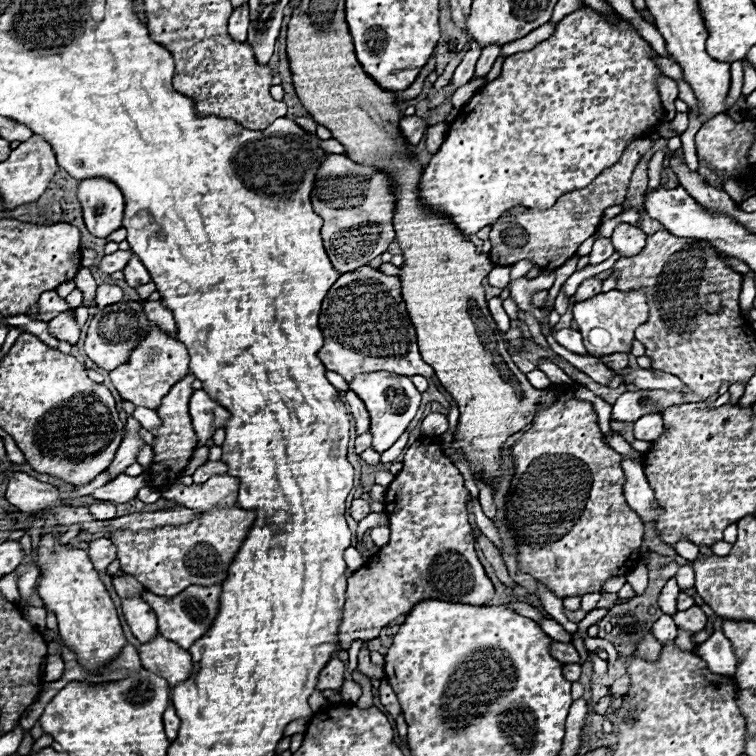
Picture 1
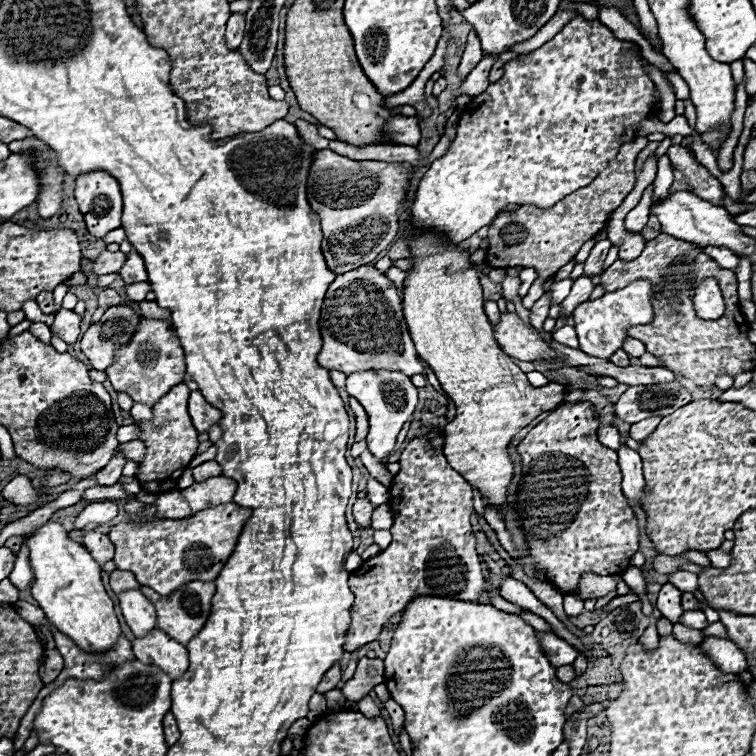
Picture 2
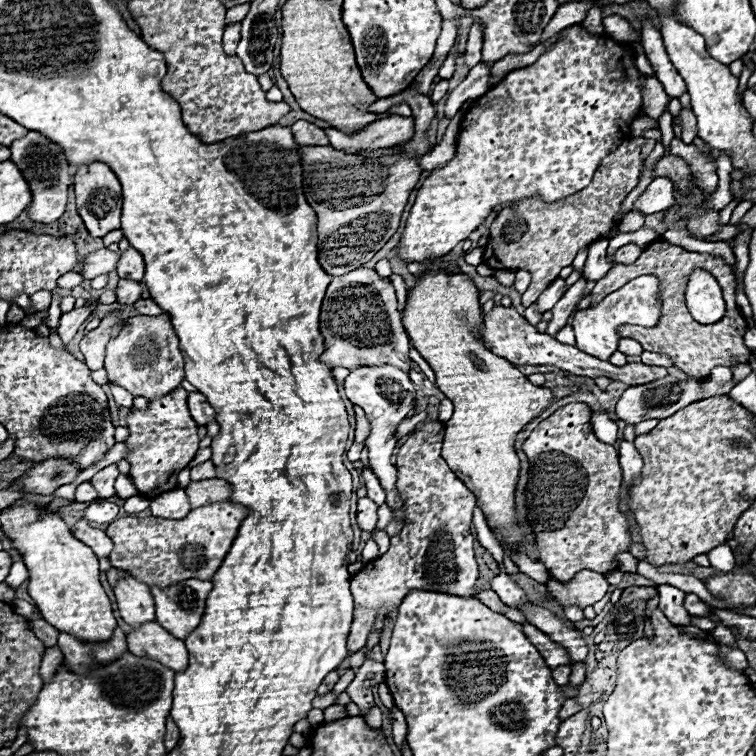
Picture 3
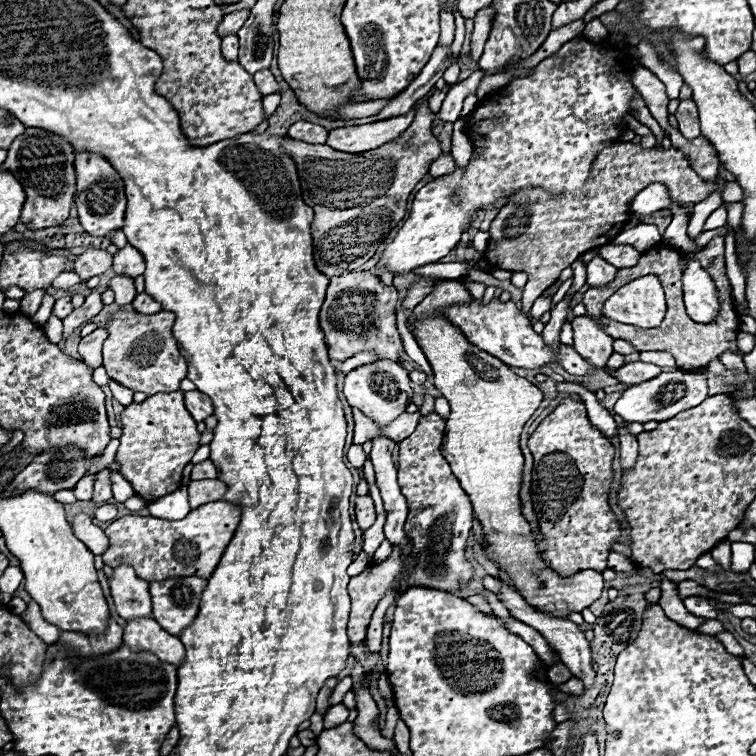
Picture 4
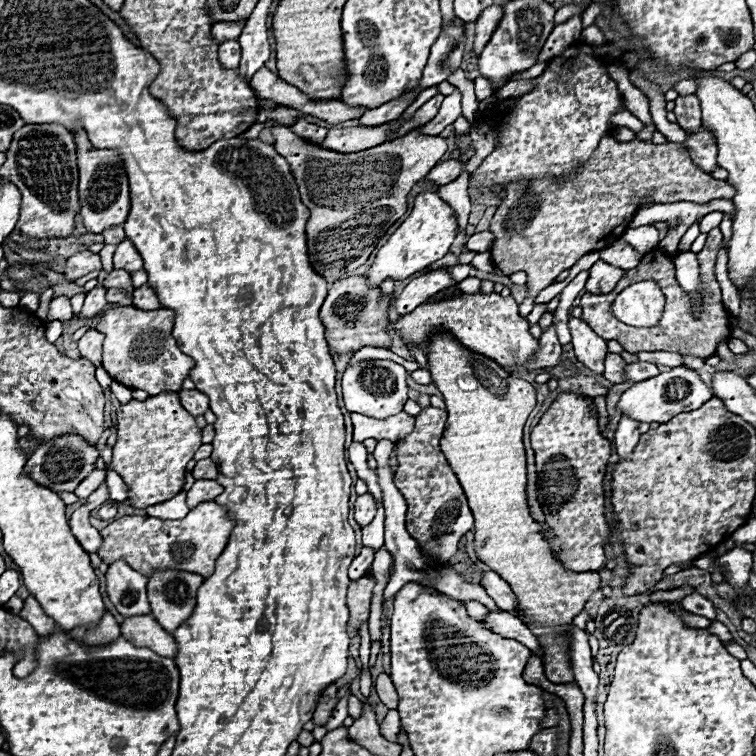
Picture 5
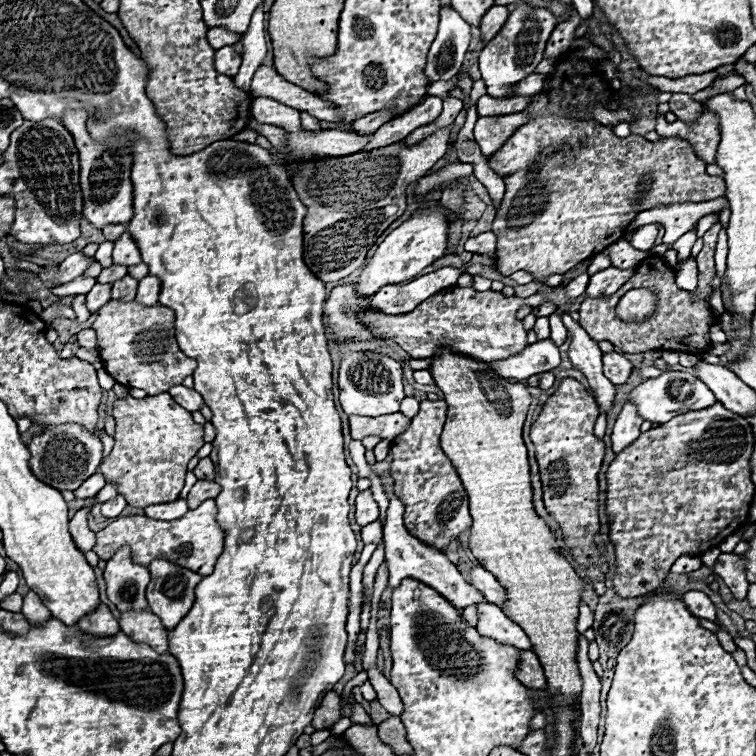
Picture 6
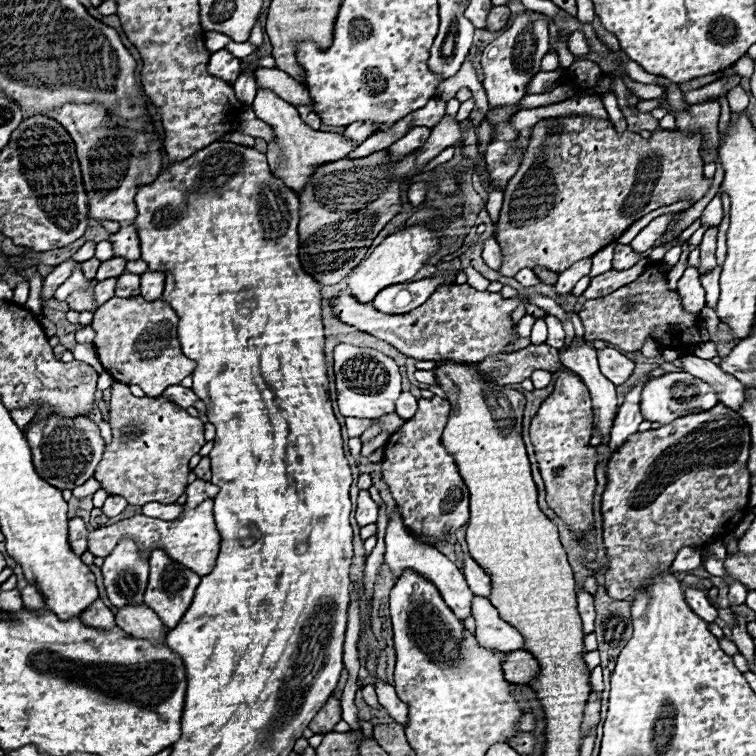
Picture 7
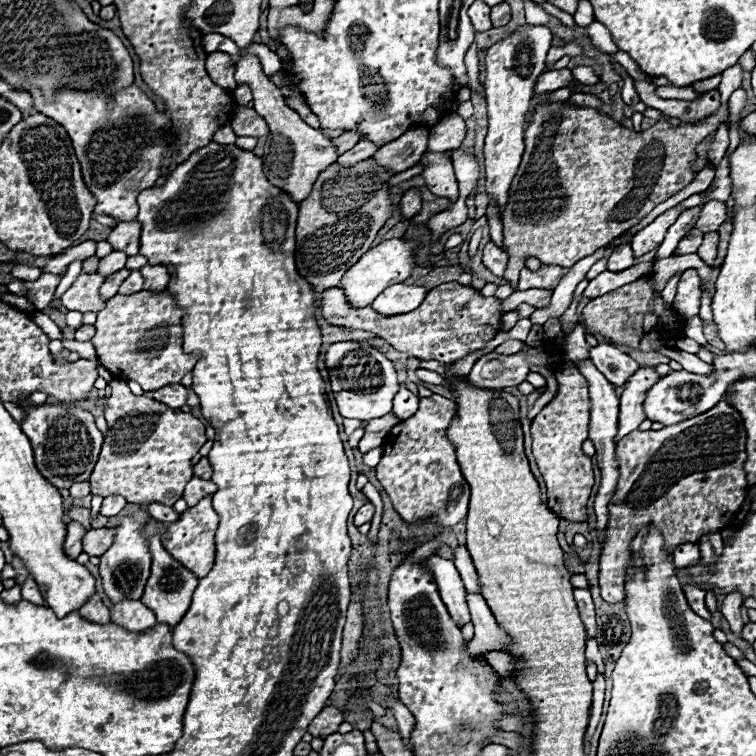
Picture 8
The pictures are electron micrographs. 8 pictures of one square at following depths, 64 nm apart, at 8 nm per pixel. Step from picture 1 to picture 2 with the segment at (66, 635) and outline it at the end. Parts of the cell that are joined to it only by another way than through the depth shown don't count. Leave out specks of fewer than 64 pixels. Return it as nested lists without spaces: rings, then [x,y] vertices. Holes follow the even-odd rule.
[[[48,520],[44,526],[34,530],[32,534],[24,534],[22,542],[28,546],[28,560],[30,568],[34,572],[34,582],[32,582],[32,596],[38,600],[38,606],[44,610],[46,618],[68,638],[76,642],[76,646],[84,648],[84,652],[106,652],[112,648],[120,636],[120,622],[114,612],[114,604],[110,596],[104,590],[102,578],[100,578],[100,566],[96,560],[90,556],[86,546],[80,542],[74,542],[68,538],[68,530],[54,520]]]

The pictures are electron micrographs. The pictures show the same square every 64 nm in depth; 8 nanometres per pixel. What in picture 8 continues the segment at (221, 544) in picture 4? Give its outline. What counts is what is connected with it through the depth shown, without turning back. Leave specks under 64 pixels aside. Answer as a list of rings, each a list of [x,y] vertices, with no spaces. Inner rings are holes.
[[[204,496],[196,506],[188,508],[180,514],[180,520],[176,520],[172,526],[166,528],[162,536],[164,548],[190,572],[194,572],[198,578],[204,578],[214,564],[214,532],[218,528],[218,514],[212,508],[210,496]],[[98,528],[98,530],[86,530],[82,538],[82,548],[88,556],[102,556],[114,540],[114,528]]]

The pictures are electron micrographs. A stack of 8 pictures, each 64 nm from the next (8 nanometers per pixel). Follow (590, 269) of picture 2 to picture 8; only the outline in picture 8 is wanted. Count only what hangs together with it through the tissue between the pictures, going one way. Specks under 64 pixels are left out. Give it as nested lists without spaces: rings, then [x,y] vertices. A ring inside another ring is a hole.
[[[644,262],[644,264],[636,264],[624,272],[602,272],[600,276],[596,276],[594,280],[590,280],[588,288],[584,290],[586,298],[596,298],[596,296],[604,296],[624,284],[630,284],[632,280],[638,280],[640,276],[646,276],[648,272],[652,272],[652,262]]]

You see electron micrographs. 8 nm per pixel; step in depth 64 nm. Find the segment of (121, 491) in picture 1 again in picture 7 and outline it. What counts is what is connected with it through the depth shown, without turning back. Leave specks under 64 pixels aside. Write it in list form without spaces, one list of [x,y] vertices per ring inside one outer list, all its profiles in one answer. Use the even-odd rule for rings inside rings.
[[[90,478],[90,480],[86,480],[84,484],[80,484],[78,488],[74,488],[74,490],[72,490],[72,496],[74,496],[74,498],[92,496],[92,494],[94,494],[98,488],[100,488],[100,486],[98,486],[98,482],[96,482],[94,478]]]

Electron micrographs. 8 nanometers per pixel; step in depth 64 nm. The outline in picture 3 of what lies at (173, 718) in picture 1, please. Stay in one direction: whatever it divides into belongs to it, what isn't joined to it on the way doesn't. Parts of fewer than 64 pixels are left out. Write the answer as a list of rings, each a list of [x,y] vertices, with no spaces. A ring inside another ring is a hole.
[[[168,718],[168,722],[166,722],[166,738],[164,738],[164,744],[166,744],[166,750],[168,750],[168,752],[176,746],[178,738],[180,738],[178,726],[172,722],[172,718]]]

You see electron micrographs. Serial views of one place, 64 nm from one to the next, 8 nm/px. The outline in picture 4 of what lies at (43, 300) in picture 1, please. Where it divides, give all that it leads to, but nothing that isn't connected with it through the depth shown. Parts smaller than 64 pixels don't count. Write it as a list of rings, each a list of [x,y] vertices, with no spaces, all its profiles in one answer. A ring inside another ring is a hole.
[[[36,290],[36,292],[26,292],[24,298],[20,300],[20,312],[26,314],[26,316],[32,316],[38,308],[40,308],[40,302],[44,298],[44,290]]]

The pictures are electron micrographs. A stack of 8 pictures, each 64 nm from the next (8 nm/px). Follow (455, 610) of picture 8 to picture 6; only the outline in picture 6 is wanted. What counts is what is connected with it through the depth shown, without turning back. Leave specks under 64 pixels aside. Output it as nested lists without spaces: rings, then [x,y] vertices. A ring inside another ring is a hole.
[[[392,494],[390,506],[388,506],[388,516],[386,516],[386,526],[384,526],[384,544],[386,544],[386,564],[388,564],[388,572],[390,572],[390,586],[396,588],[396,586],[400,586],[400,582],[404,578],[416,578],[416,580],[432,586],[436,592],[440,592],[460,612],[476,602],[482,602],[484,596],[480,596],[480,592],[476,592],[476,588],[472,588],[462,578],[462,574],[444,554],[438,554],[436,548],[424,544],[422,540],[416,540],[404,528],[402,514],[404,514],[404,504]]]

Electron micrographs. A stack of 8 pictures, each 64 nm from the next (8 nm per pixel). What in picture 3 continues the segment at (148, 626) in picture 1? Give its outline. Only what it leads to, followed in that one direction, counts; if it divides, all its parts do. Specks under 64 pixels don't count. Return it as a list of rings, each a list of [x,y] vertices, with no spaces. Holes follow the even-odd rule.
[[[126,572],[126,576],[118,578],[114,594],[124,622],[128,622],[130,626],[154,622],[154,600],[148,584],[138,582],[132,574]]]

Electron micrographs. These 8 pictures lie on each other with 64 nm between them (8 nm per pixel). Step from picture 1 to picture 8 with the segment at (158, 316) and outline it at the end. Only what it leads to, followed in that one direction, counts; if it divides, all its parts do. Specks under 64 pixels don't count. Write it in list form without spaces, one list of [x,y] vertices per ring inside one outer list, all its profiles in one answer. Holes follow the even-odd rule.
[[[146,264],[140,268],[142,276],[144,276],[144,290],[164,290],[168,288],[170,282],[170,272],[168,266],[164,264]]]

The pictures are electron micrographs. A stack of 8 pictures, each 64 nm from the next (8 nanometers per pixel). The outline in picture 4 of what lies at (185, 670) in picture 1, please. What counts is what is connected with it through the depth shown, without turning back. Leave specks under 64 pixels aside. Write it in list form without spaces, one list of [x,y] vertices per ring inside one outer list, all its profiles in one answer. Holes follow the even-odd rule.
[[[152,618],[128,620],[124,628],[124,644],[128,644],[134,652],[150,650],[160,660],[174,666],[182,664],[184,660],[184,646],[180,644],[180,640],[164,632],[160,624],[156,624],[156,620]]]

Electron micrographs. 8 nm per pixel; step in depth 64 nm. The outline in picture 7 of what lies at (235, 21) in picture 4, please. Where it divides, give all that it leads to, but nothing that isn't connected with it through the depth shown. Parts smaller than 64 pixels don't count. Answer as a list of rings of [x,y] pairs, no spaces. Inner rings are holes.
[[[206,32],[206,48],[208,48],[210,52],[216,52],[216,50],[224,48],[230,40],[232,40],[232,38],[228,38],[228,36],[220,34],[220,32]]]

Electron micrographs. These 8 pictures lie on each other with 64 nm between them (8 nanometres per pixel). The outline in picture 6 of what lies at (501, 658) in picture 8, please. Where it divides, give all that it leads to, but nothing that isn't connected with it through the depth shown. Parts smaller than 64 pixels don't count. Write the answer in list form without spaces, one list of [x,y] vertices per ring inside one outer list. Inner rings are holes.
[[[524,650],[520,654],[520,660],[518,660],[518,668],[514,672],[514,676],[528,688],[540,688],[544,690],[546,684],[544,684],[544,674],[542,674],[542,666],[538,662],[538,656],[532,652],[532,650]]]

